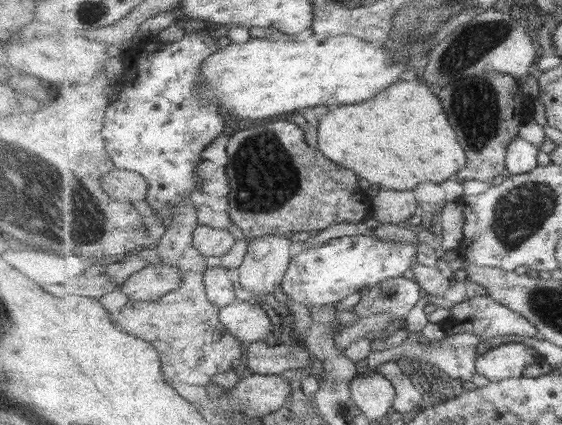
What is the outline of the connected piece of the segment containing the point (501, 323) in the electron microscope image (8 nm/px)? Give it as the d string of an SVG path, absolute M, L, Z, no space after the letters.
M477 295L465 299L461 303L454 305L451 315L443 324L445 336L456 336L461 333L472 333L482 342L498 338L498 336L529 336L537 337L539 330L536 329L522 314L510 310L507 306L496 302L488 295Z

